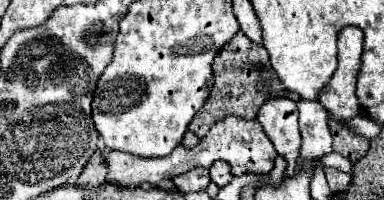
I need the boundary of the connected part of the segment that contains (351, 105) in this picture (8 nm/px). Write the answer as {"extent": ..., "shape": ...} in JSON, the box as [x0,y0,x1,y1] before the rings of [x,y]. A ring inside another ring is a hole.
{"extent":[318,26,362,120],"shape":[[[346,26],[338,38],[338,70],[318,94],[318,102],[336,120],[344,120],[360,114],[356,98],[356,77],[360,69],[362,32],[354,26]]]}

